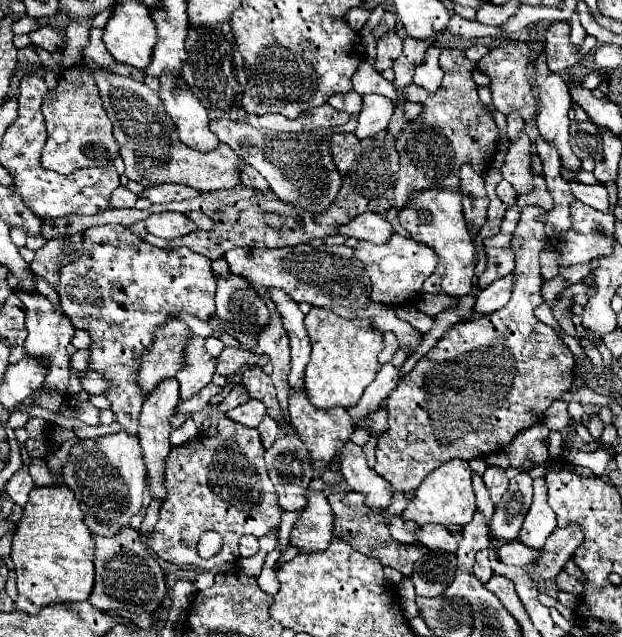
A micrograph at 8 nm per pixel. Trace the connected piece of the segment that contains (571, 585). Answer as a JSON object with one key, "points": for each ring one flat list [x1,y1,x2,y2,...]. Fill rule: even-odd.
{"points":[[564,570,556,576,556,586,558,586,558,590,568,590,568,592,574,594,576,598,582,594,582,584,580,584,574,576,566,574]]}

